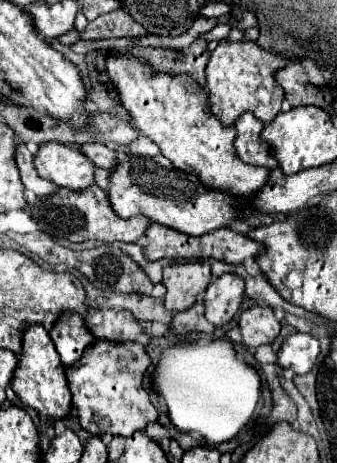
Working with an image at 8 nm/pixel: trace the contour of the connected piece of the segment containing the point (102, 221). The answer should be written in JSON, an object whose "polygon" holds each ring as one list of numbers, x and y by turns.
{"polygon":[[98,185,88,187,88,191,74,191,60,189,56,195,48,199,40,199,38,205,30,207,32,215,40,221,42,231,48,231,52,237,64,237,74,243,82,243,88,239,112,243,112,241,126,241,126,243,136,243,140,237,144,237,150,219,146,217,132,217,132,219,122,219,114,213,108,193,100,189]]}

